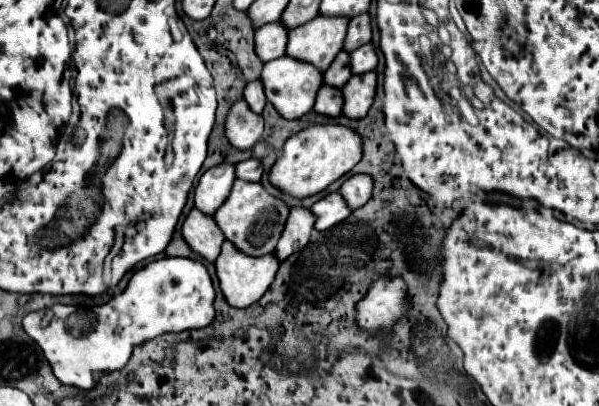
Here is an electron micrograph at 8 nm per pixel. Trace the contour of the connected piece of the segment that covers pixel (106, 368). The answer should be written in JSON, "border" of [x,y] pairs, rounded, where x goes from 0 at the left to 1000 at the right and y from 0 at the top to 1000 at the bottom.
{"border":[[[269,635],[229,665],[209,719],[172,754],[122,759],[92,749],[38,783],[38,813],[65,847],[98,941],[155,961],[179,916],[202,911],[225,852],[279,823],[342,808],[356,793],[359,714],[342,655],[316,635]]]}

